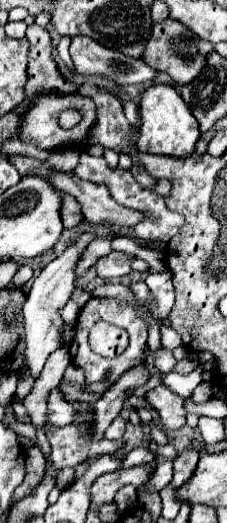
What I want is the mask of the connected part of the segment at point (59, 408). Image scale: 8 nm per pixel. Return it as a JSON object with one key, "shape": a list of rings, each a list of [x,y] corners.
{"shape":[[[53,389],[47,401],[47,429],[53,431],[57,427],[65,427],[75,421],[75,409],[69,401],[63,399],[59,389]]]}

